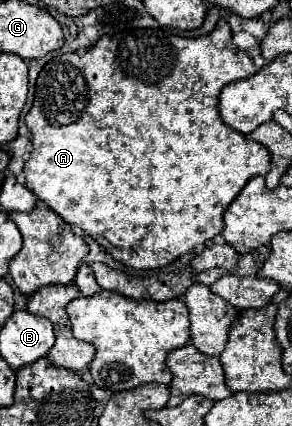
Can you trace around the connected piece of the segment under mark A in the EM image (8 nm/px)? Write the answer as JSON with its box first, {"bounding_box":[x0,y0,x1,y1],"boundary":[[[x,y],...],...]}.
{"bounding_box":[25,19,271,269],"boundary":[[[225,19],[217,23],[217,27],[203,37],[187,39],[173,33],[167,33],[163,29],[143,29],[143,31],[129,31],[129,33],[115,33],[115,35],[103,35],[85,55],[67,53],[53,57],[43,71],[37,77],[37,89],[35,89],[35,101],[29,113],[25,115],[25,123],[29,131],[33,133],[33,151],[29,161],[25,163],[25,185],[41,199],[45,201],[55,213],[59,213],[69,225],[75,225],[83,229],[87,235],[97,239],[97,243],[119,263],[133,267],[133,269],[159,269],[169,263],[173,263],[177,257],[193,251],[197,245],[203,245],[211,241],[217,233],[223,229],[223,213],[229,207],[229,203],[239,195],[239,191],[247,185],[251,177],[267,175],[267,163],[271,167],[271,157],[267,155],[267,149],[259,145],[257,141],[249,139],[227,127],[217,111],[217,97],[225,85],[231,81],[239,81],[245,77],[251,77],[257,73],[257,67],[253,65],[251,57],[241,51],[231,41],[231,29]]]}

